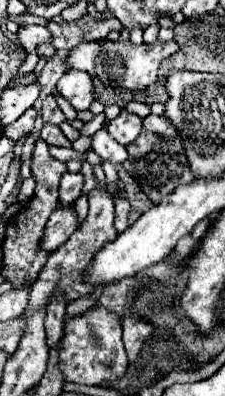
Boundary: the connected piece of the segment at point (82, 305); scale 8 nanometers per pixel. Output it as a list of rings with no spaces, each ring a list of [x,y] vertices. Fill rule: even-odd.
[[[82,297],[82,299],[76,299],[76,301],[72,301],[72,303],[68,305],[66,317],[74,317],[76,313],[84,313],[84,311],[88,311],[90,307],[94,307],[96,303],[98,303],[96,297]]]

